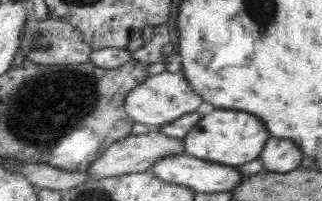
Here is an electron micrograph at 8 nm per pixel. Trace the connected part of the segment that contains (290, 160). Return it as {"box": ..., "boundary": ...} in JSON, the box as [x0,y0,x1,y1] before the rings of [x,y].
{"box":[259,136,303,174],"boundary":[[[270,136],[259,158],[264,170],[284,174],[300,167],[303,153],[296,149],[296,143],[288,139],[272,139]]]}

